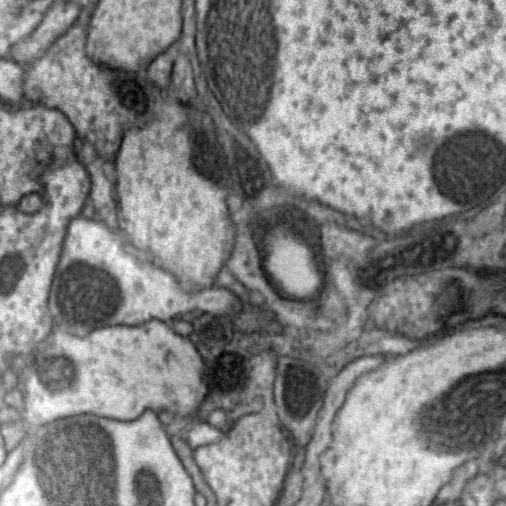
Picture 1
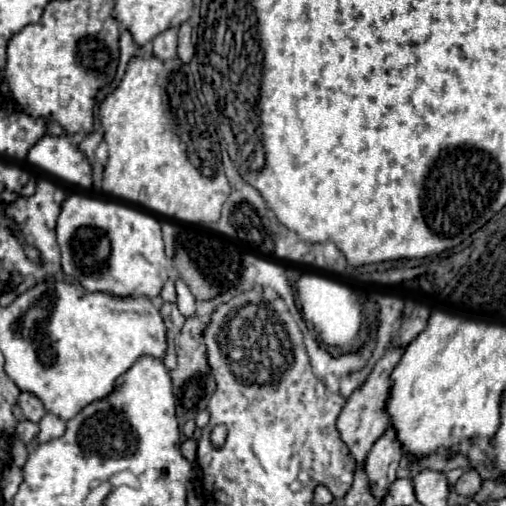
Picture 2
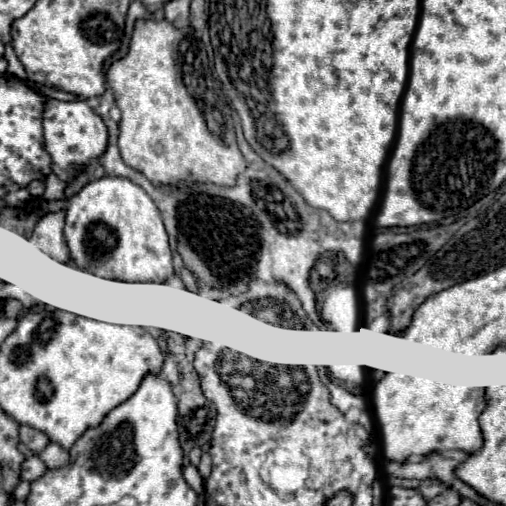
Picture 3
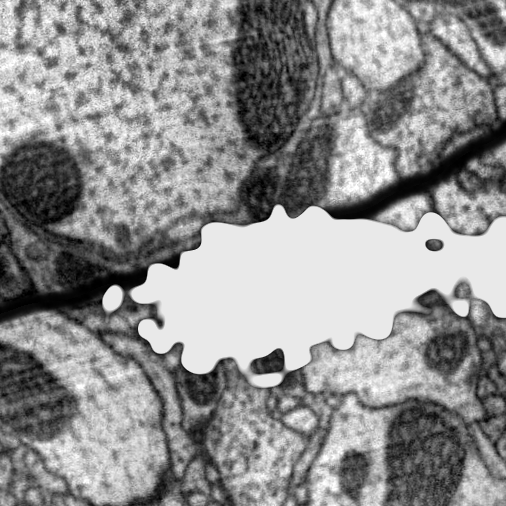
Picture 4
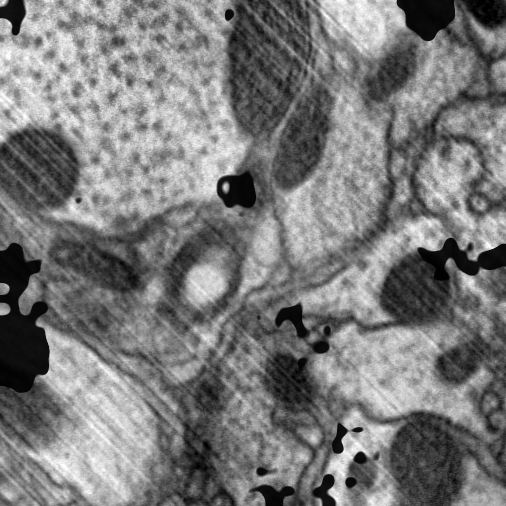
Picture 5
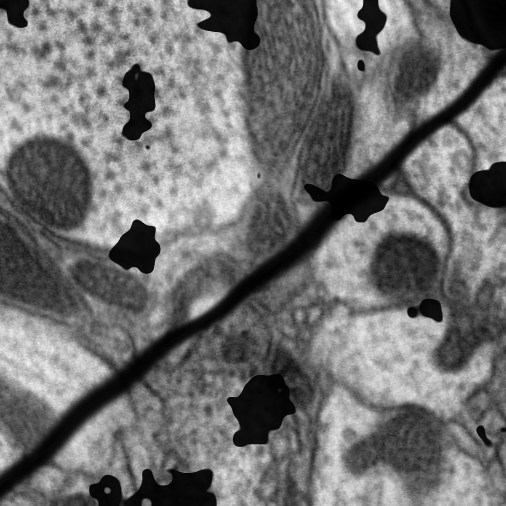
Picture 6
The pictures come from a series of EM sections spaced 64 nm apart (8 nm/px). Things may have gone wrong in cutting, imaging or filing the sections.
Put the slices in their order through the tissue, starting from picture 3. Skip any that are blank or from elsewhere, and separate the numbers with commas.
3, 2, 6, 5, 4, 1

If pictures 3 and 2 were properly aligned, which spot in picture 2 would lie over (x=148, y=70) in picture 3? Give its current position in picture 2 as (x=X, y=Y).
(x=136, y=98)

